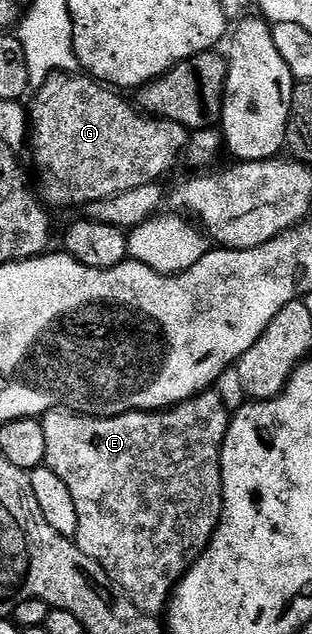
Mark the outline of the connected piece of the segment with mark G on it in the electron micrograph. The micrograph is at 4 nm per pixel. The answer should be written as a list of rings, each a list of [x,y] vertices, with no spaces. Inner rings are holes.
[[[90,77],[71,78],[68,82],[63,82],[60,86],[55,86],[52,90],[47,90],[32,106],[29,106],[29,150],[35,153],[35,162],[52,178],[55,183],[52,184],[51,198],[55,202],[67,202],[72,198],[75,202],[84,202],[90,204],[92,202],[101,202],[105,198],[113,198],[116,194],[124,194],[130,190],[140,190],[142,186],[150,186],[158,183],[159,178],[163,178],[175,166],[175,157],[178,156],[179,150],[183,150],[189,146],[189,134],[182,126],[164,124],[162,121],[156,120],[151,116],[144,116],[134,105],[131,106],[122,98],[122,93],[116,92],[114,89],[108,88],[106,85],[100,84],[98,81],[92,80]]]

